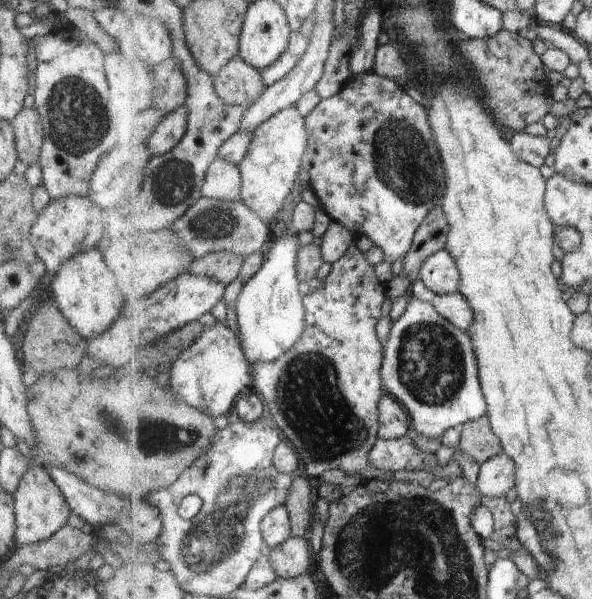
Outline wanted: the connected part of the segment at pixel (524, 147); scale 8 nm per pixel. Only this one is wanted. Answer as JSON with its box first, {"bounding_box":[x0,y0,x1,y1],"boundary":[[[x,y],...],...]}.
{"bounding_box":[511,132,555,167],"boundary":[[[517,132],[511,141],[515,153],[523,161],[527,161],[535,167],[543,167],[547,157],[555,153],[553,141],[547,135],[536,136],[530,133]]]}

